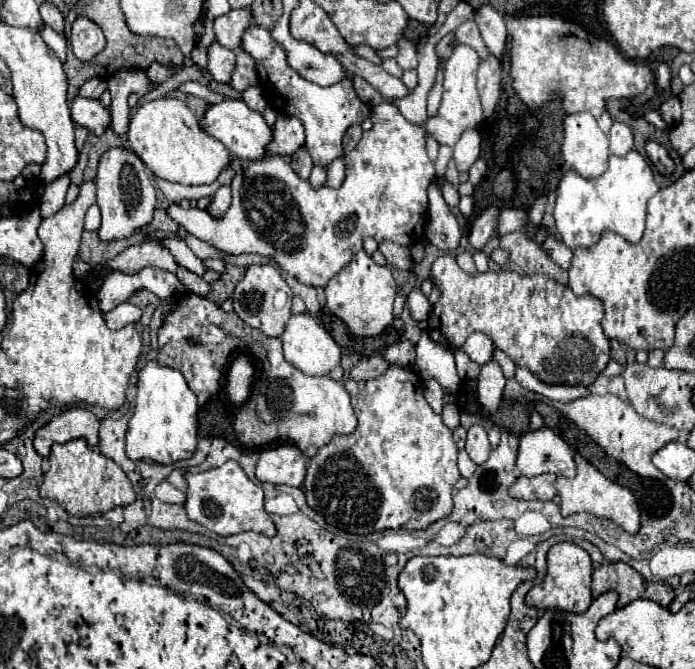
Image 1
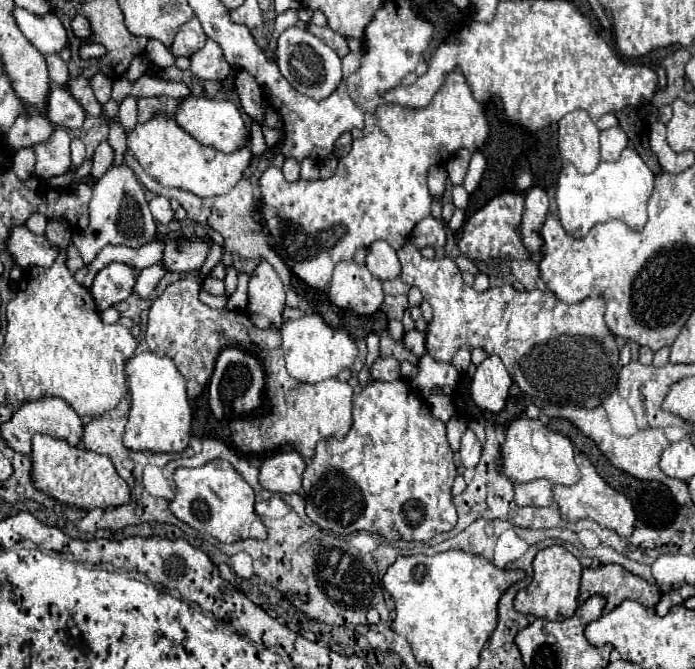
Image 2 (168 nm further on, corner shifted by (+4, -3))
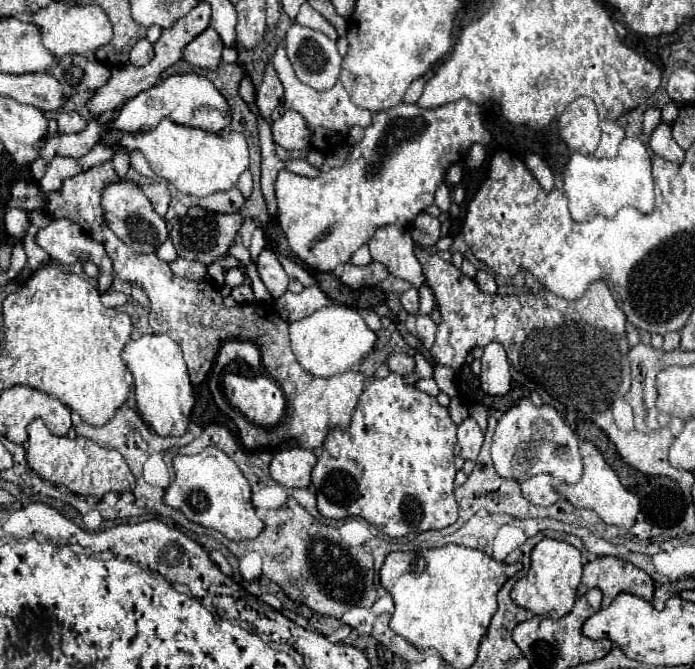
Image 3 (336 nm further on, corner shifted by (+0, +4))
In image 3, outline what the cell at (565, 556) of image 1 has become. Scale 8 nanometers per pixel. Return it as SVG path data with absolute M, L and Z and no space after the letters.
M543 539L535 545L535 549L531 551L531 567L529 573L519 579L513 589L511 589L511 599L541 617L549 617L549 619L561 619L563 615L567 615L567 611L571 611L575 597L577 597L577 587L581 581L581 553L579 549L575 549L573 545L565 543L565 541L557 541L557 539Z

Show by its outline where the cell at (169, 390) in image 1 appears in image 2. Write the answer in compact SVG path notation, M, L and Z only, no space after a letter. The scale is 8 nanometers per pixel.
M139 352L125 364L131 412L125 428L123 444L133 452L183 452L191 438L193 412L189 394L185 392L185 378L171 358L159 358L155 352Z

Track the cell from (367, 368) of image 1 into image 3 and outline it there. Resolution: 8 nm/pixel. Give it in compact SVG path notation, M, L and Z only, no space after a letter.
M393 353L387 361L389 369L397 375L411 375L415 373L415 359L407 353Z

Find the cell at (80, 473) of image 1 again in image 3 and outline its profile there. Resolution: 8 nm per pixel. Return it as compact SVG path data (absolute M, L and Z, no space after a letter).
M35 419L27 427L29 439L27 439L27 465L41 477L51 481L53 485L63 485L71 489L77 495L83 497L97 497L101 499L105 493L125 493L135 487L135 477L129 471L125 459L119 451L103 449L91 439L85 437L57 437L51 435L47 425L41 419Z

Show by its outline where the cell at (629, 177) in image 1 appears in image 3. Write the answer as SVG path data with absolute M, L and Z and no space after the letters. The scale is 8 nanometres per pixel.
M623 137L619 145L619 153L613 159L597 159L593 153L585 155L567 145L573 157L569 159L563 172L564 193L569 199L569 211L575 221L585 221L591 215L599 213L611 219L621 207L631 205L643 213L653 211L655 195L653 195L653 177L651 177L651 157L645 143L637 137Z

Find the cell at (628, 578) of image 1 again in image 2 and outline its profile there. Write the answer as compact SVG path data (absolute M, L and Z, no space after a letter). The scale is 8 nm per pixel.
M605 564L583 570L579 602L585 602L593 594L605 596L605 612L611 612L623 600L635 600L645 608L655 608L655 604L661 600L661 592L655 584L645 582L619 564Z

